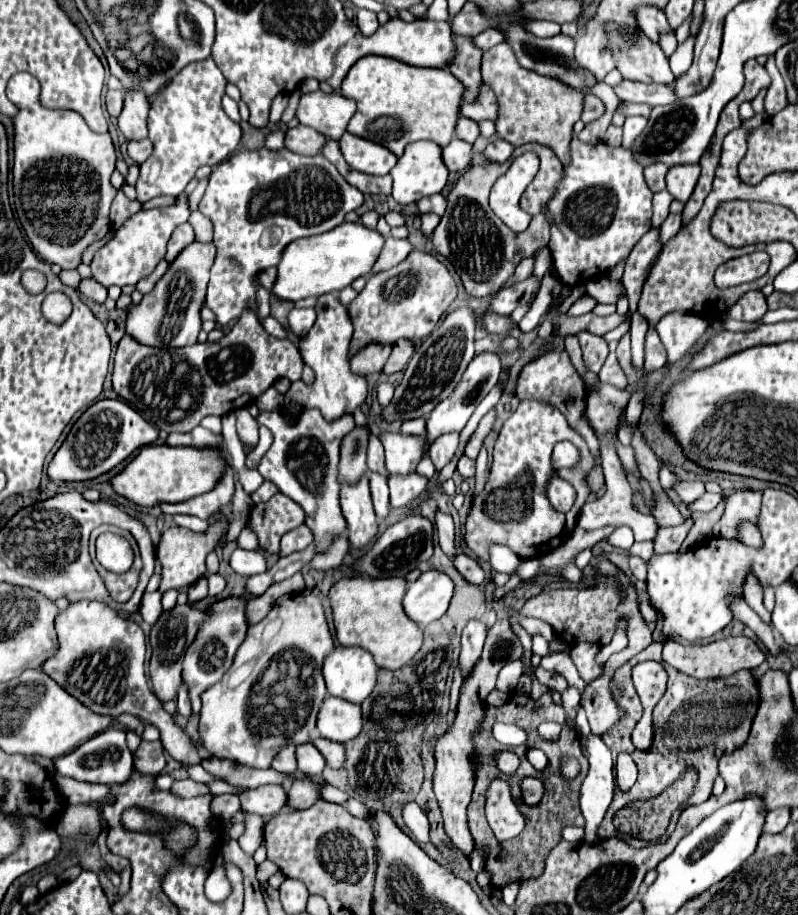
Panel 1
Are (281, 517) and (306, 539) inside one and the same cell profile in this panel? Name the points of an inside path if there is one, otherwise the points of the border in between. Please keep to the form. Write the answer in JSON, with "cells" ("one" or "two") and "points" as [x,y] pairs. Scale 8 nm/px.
{"cells":"two","points":[[279,556],[280,542],[282,536],[288,533],[289,531],[305,524]]}

